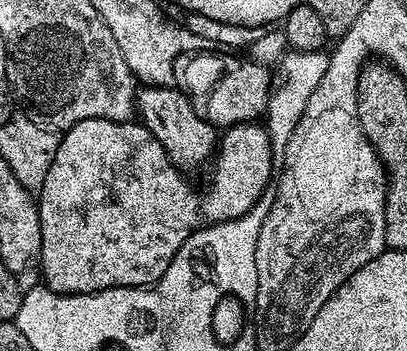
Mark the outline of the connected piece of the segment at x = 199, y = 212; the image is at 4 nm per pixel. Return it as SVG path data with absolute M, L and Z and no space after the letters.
M89 119L66 128L64 134L58 140L56 157L52 157L52 166L48 168L48 177L44 177L44 185L36 195L38 216L40 217L40 233L42 234L40 275L45 286L51 287L53 291L61 295L79 295L80 293L103 291L109 287L144 287L157 283L160 277L164 277L168 265L172 265L172 257L176 257L180 245L184 245L184 241L193 231L198 230L205 223L223 223L229 219L244 217L244 213L248 213L248 209L252 209L252 205L256 205L256 201L260 201L262 194L271 186L272 176L276 171L274 150L270 147L270 134L267 133L265 126L258 121L237 123L234 127L225 128L221 132L220 142L216 148L216 158L213 163L214 180L211 181L210 188L202 196L198 196L194 192L193 185L182 176L185 174L174 166L174 162L170 160L168 153L160 145L160 141L156 141L154 134L147 127L143 127L141 122L117 123L107 119Z

